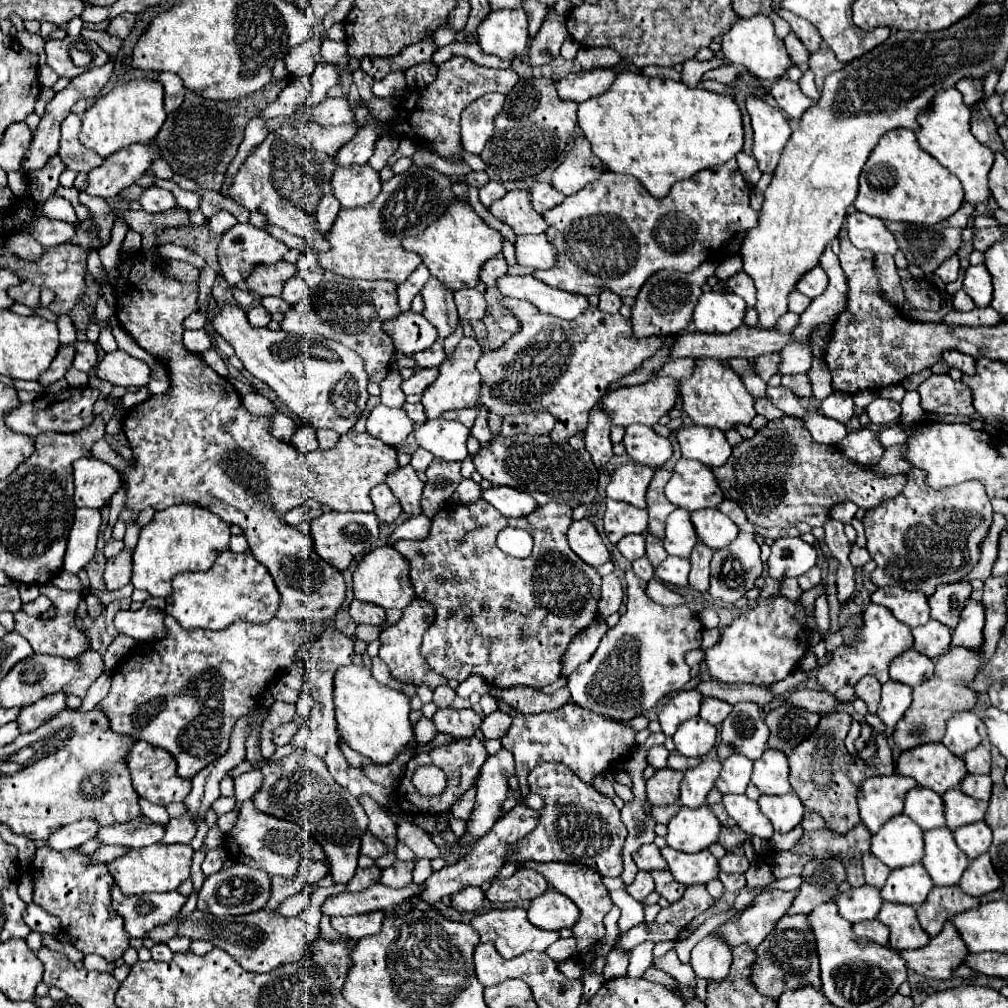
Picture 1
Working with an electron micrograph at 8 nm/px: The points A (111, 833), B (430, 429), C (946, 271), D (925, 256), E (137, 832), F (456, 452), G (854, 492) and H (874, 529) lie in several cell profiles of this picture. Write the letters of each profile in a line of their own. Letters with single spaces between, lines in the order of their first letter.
A E
B F
C
D
G
H

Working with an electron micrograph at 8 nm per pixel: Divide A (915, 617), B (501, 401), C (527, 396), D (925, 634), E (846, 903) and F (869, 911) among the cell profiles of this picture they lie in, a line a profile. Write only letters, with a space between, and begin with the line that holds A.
A
B C
D
E F

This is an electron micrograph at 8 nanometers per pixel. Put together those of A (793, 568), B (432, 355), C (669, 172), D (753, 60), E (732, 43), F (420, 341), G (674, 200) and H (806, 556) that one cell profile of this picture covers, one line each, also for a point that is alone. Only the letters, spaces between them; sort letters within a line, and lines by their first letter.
A H
B
C
D E
F
G

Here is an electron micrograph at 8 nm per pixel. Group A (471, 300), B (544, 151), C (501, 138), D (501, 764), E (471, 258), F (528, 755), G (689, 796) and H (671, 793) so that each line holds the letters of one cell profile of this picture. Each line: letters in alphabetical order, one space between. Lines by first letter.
A
B C
D
E
F
G
H

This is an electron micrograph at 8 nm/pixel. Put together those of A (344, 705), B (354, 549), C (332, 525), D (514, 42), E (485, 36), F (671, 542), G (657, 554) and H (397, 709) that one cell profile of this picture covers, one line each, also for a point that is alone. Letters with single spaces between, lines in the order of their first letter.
A H
B C
D E
F
G

